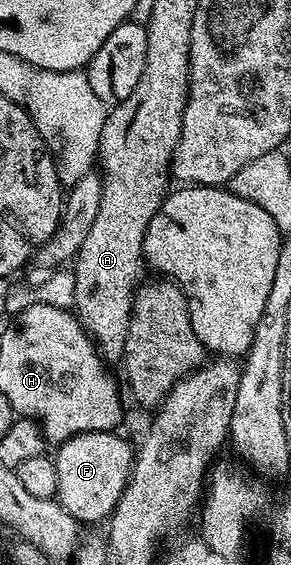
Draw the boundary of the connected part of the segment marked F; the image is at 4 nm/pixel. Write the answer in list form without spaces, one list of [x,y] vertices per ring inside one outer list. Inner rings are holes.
[[[115,430],[87,431],[55,448],[58,469],[56,499],[81,525],[107,520],[124,492],[134,466],[134,447]]]

